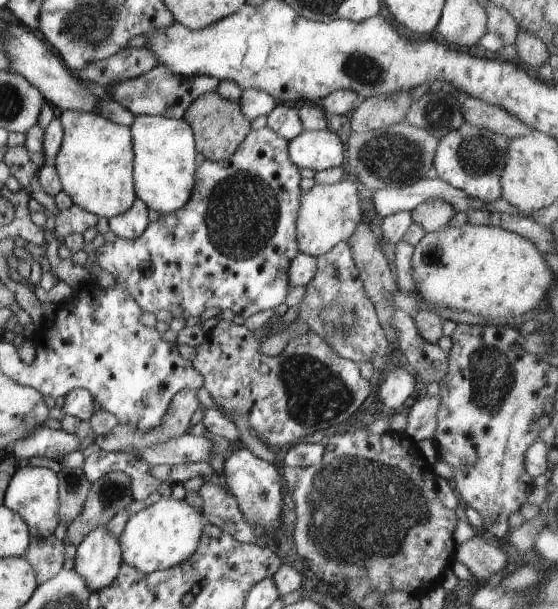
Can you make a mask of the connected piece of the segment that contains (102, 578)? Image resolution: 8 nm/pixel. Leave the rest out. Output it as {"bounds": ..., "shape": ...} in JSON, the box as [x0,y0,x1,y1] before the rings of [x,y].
{"bounds":[74,526,122,592],"shape":[[[104,526],[94,529],[76,546],[74,570],[85,580],[90,591],[98,592],[109,587],[122,566],[119,539]]]}

